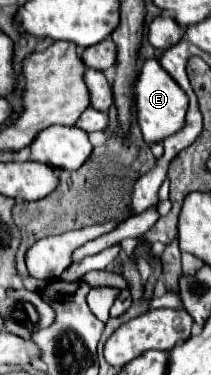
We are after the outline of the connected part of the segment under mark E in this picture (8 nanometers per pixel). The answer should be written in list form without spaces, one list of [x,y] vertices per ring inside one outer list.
[[[149,59],[143,63],[135,83],[135,105],[137,105],[137,123],[141,127],[143,139],[147,145],[153,145],[181,131],[181,127],[185,125],[189,99],[185,91],[167,75],[167,71],[163,71],[163,67],[155,59]]]

